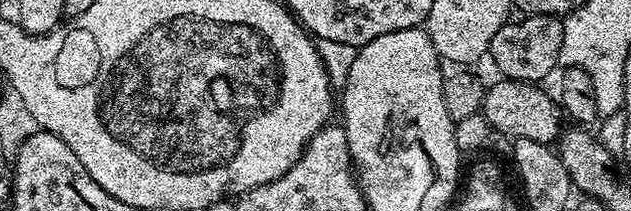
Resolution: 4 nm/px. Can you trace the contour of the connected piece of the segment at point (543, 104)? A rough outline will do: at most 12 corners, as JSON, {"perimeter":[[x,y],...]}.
{"perimeter":[[500,78],[483,92],[492,132],[554,144],[565,112],[539,83]]}

